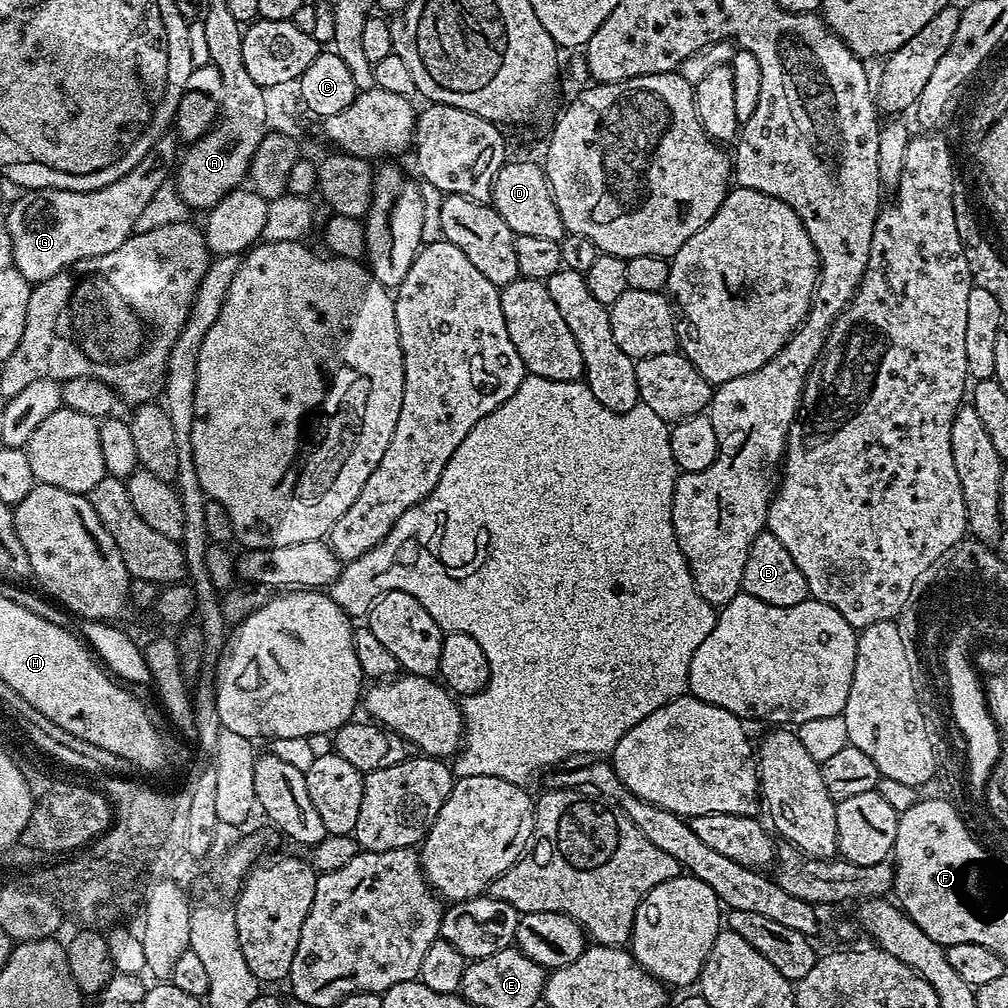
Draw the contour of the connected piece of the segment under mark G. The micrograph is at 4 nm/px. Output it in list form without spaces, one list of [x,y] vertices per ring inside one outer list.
[[[175,131],[164,132],[133,170],[110,186],[96,191],[42,188],[23,193],[24,196],[6,212],[12,243],[12,263],[22,278],[35,286],[74,262],[118,250],[118,246],[122,246],[122,242],[132,235],[138,215],[148,206],[158,188],[173,175],[180,156],[178,146],[180,139]]]

